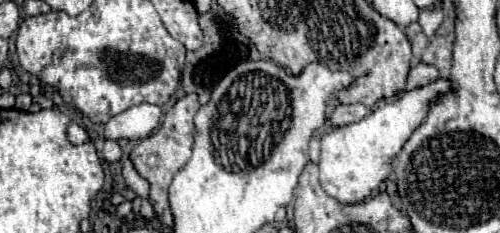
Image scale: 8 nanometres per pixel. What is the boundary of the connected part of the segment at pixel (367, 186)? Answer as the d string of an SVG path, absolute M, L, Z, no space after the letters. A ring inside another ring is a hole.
M439 78L423 88L405 92L399 100L379 106L369 112L363 120L333 128L321 136L321 160L319 160L319 182L321 188L341 204L357 204L367 196L379 192L381 182L391 176L393 160L401 152L403 144L411 138L411 132L427 118L431 104L451 92L451 80Z

